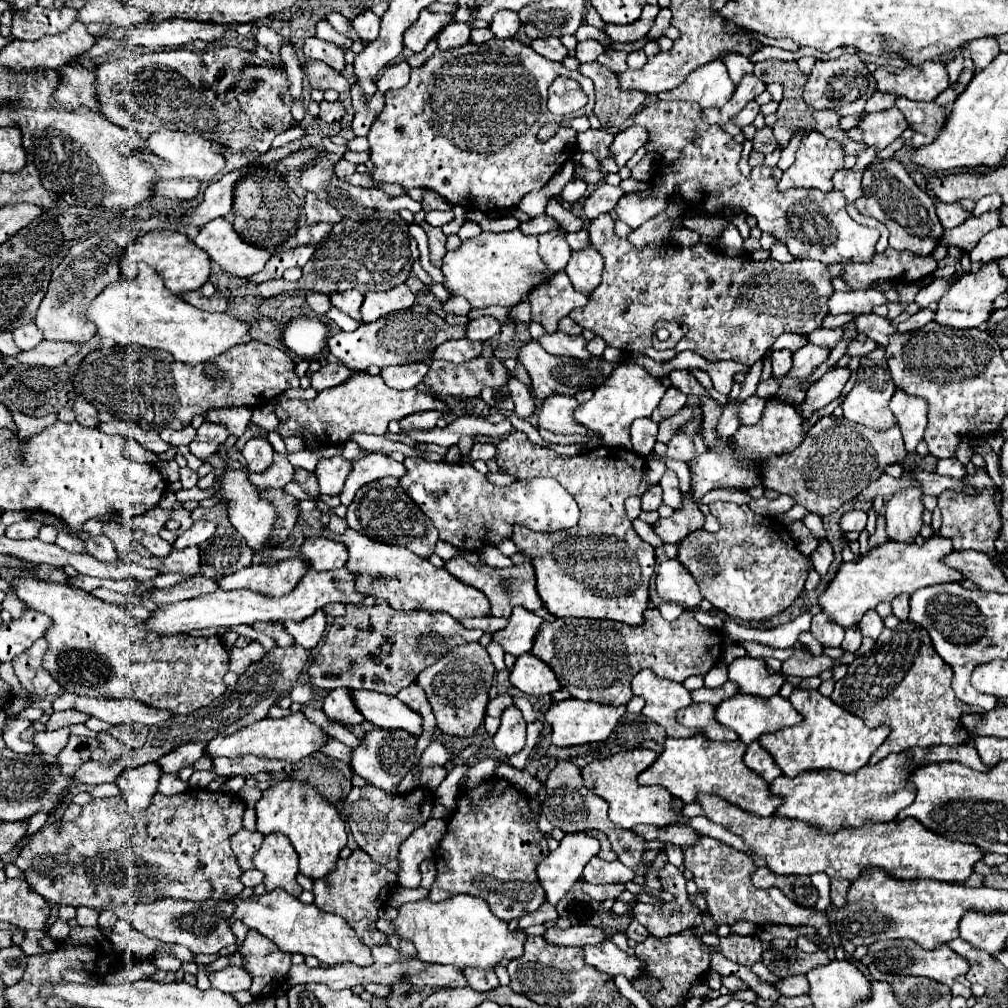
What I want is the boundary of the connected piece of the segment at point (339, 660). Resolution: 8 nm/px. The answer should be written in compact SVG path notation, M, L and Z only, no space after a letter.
M386 601L348 603L346 615L334 619L318 657L310 663L308 677L318 689L354 687L396 695L412 685L418 673L438 661L440 655L480 637L480 629L466 629L446 613L394 611Z

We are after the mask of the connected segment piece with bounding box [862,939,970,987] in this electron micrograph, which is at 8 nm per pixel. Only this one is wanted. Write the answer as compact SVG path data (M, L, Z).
M894 939L894 941L876 941L868 947L868 955L862 959L864 965L874 963L878 967L878 971L882 973L892 973L892 975L922 975L922 977L930 977L934 981L940 981L948 987L952 987L954 979L958 975L966 975L966 971L970 969L970 963L966 963L966 959L962 959L958 953L948 951L946 945L926 951L922 947L918 947L914 941L910 939Z

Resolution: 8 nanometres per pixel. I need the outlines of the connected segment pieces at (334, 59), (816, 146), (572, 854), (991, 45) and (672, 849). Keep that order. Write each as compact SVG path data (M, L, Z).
M316 37L306 39L302 51L304 51L304 55L306 55L308 59L322 61L322 63L330 65L330 67L336 69L336 71L342 71L344 65L346 65L340 47L336 47L334 43L326 43L326 41L322 41L322 39L316 39Z
M818 131L808 133L798 151L796 161L788 167L778 183L778 191L786 191L792 187L814 187L824 193L832 191L832 175L834 171L844 167L844 149L838 141L826 139Z
M572 833L564 835L556 851L548 853L536 873L550 905L556 905L570 891L570 887L582 877L584 865L598 855L598 849L600 843L592 835Z
M982 37L982 39L972 41L968 45L968 51L970 51L970 57L978 69L984 69L1000 53L994 37Z
M648 841L648 843L646 843L646 847L650 847L650 849L664 849L668 856L669 863L676 867L683 865L683 852L678 846L670 843L660 843L660 841Z

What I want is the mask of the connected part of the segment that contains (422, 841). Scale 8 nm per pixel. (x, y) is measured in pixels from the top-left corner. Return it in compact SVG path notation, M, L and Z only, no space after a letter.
M428 819L422 827L418 827L400 847L398 861L398 885L416 889L420 887L420 863L434 855L442 835L446 833L444 819Z

